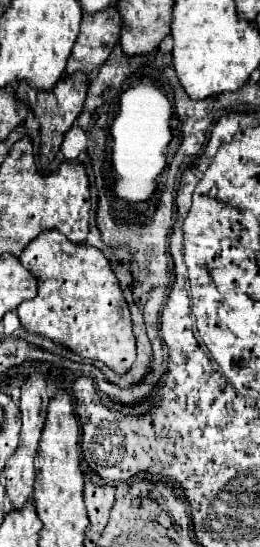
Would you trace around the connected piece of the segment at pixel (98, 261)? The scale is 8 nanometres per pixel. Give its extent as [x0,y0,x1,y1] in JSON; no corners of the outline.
[17,230,135,374]

